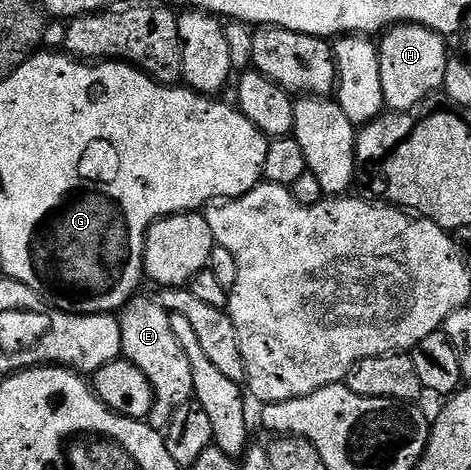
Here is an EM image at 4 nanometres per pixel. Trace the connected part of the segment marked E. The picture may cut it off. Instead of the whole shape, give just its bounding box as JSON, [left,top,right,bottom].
[120,296,192,405]

